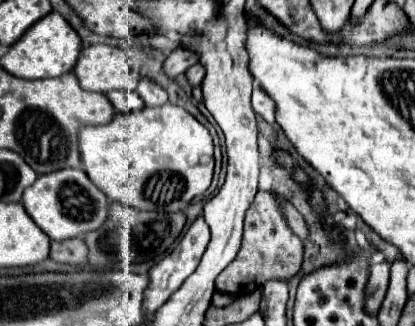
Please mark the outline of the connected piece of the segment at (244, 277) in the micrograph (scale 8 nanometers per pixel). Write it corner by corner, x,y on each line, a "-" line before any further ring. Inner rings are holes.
260,190
246,212
242,248
238,256
218,274
216,290
228,292
234,296
254,292
270,278
288,280
298,272
300,264
302,264
302,240
288,228
274,196
270,192

